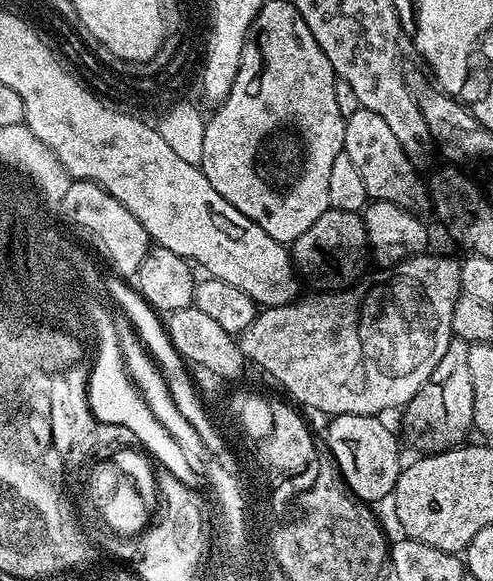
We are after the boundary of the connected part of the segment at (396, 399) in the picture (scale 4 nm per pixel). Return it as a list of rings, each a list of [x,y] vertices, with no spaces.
[[[420,254],[411,256],[392,268],[385,268],[376,271],[376,276],[368,275],[358,282],[342,289],[324,291],[324,296],[311,296],[308,300],[304,298],[296,299],[290,304],[282,304],[277,308],[263,308],[256,315],[254,322],[249,325],[244,332],[240,332],[237,337],[239,349],[243,352],[248,361],[251,360],[263,372],[268,372],[285,391],[296,405],[304,404],[307,408],[312,408],[315,412],[324,412],[324,417],[330,418],[341,414],[361,414],[362,416],[382,417],[383,412],[391,412],[406,408],[407,404],[429,382],[429,374],[433,374],[437,362],[445,355],[445,350],[449,350],[451,341],[451,327],[453,326],[453,306],[461,294],[459,283],[461,274],[459,273],[460,261],[450,260],[447,256],[431,256],[432,254]]]

